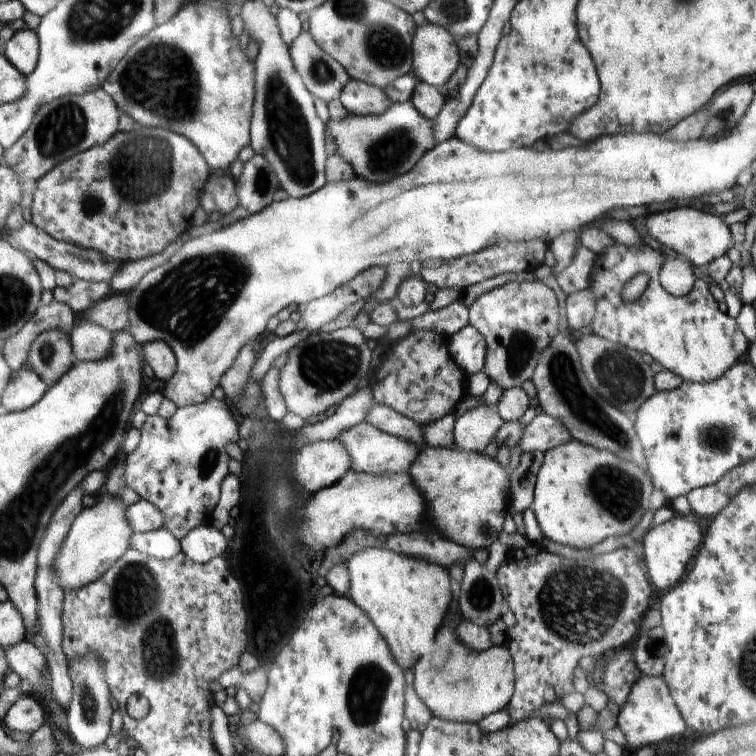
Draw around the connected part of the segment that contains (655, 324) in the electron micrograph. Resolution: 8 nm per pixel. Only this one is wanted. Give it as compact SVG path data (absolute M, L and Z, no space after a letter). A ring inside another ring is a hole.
M613 244L607 252L599 254L589 276L589 286L595 296L595 318L587 326L599 338L615 344L623 344L639 354L649 354L663 370L669 370L683 378L683 382L711 384L729 372L747 350L747 340L741 334L735 318L721 314L715 300L709 294L707 282L697 280L685 296L673 296L659 284L661 254L665 250L627 248ZM639 272L649 276L649 284L643 294L633 302L621 300L623 286Z

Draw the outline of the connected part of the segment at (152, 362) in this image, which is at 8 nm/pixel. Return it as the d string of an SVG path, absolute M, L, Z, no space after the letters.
M149 342L143 346L143 354L157 378L165 382L173 380L179 370L179 360L175 356L173 346L169 346L167 342Z

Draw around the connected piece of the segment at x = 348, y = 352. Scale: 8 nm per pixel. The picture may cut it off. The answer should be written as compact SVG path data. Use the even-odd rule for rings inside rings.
M355 326L337 328L329 334L309 334L305 342L299 342L291 350L287 364L279 374L279 390L285 398L287 410L307 420L323 414L333 404L341 404L341 400L349 398L355 388L369 382L369 360L371 350L365 346L365 338Z

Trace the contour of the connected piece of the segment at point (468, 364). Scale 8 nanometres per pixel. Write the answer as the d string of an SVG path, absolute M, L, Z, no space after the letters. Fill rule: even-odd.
M467 324L457 334L449 336L447 344L449 344L449 354L453 362L459 368L463 368L469 376L483 370L485 356L487 356L487 344L473 326Z

